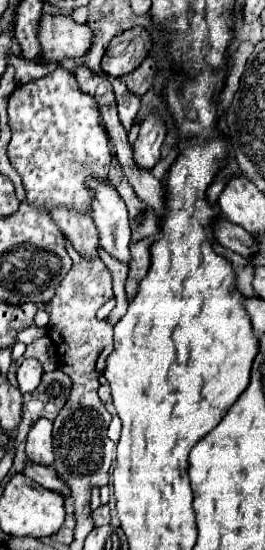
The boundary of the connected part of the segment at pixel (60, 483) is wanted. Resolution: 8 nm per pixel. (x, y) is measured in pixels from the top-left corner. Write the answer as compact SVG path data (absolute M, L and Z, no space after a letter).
M24 462L22 472L24 472L24 476L32 478L40 486L44 486L44 488L48 488L52 492L58 492L64 498L70 496L70 488L68 488L66 480L62 480L62 476L58 476L52 466L40 466L40 464L32 464L32 462Z

